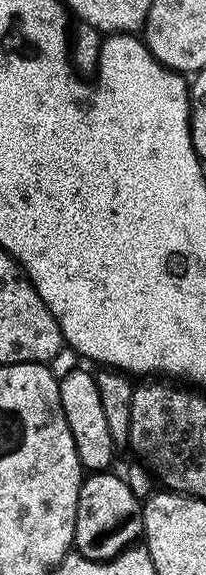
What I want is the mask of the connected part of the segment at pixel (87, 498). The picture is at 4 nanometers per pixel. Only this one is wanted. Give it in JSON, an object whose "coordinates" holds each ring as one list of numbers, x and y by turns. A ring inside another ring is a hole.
{"coordinates":[[90,473,83,478,76,505,73,550,86,559,114,559,142,535,142,503,117,473]]}

